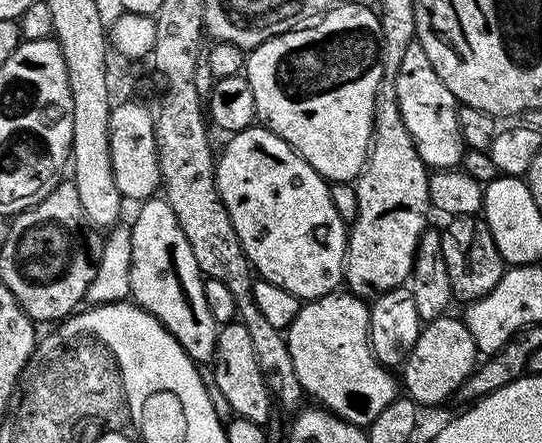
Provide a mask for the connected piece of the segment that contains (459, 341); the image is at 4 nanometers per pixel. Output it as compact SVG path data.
M448 313L440 319L430 320L420 330L417 345L409 353L409 357L401 364L401 387L406 398L411 399L420 408L435 407L447 398L454 396L461 384L477 366L477 352L473 333L464 325L462 318Z

